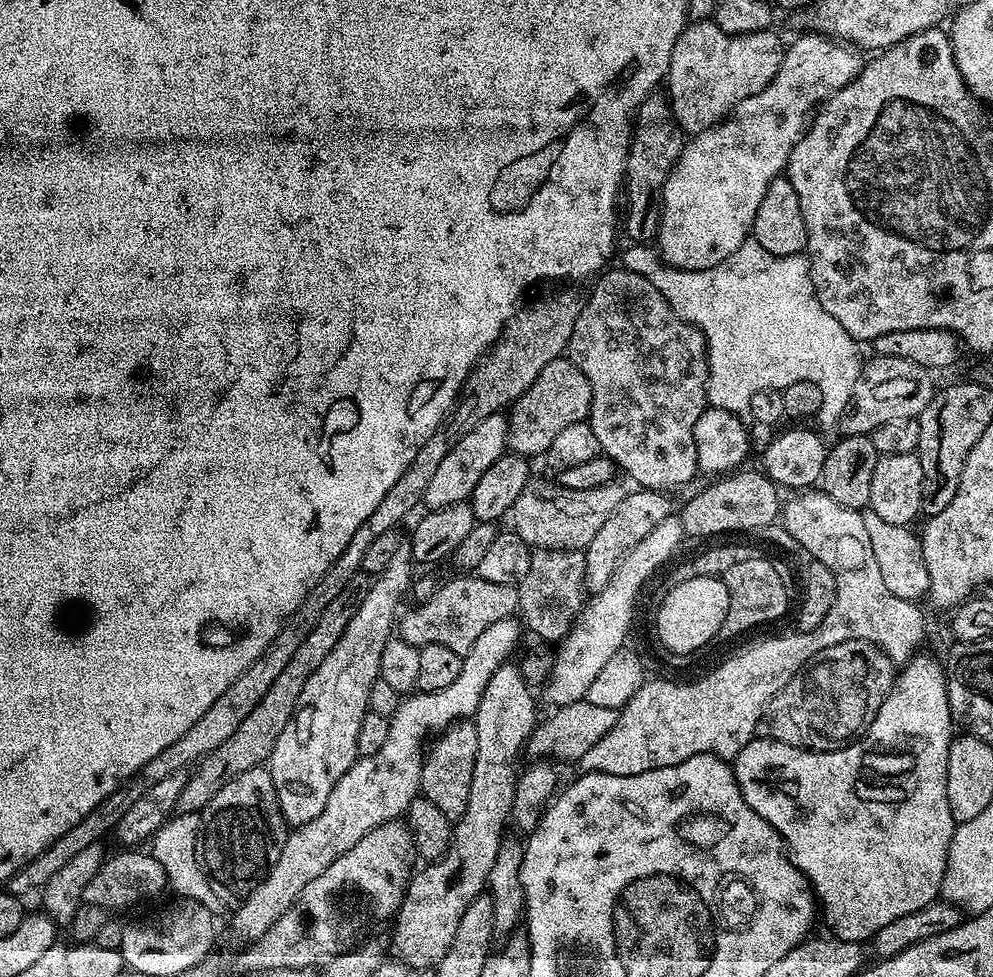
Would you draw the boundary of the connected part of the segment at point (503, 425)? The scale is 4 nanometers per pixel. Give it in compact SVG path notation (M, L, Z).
M495 412L490 414L490 418L478 422L478 426L474 426L474 430L470 430L470 434L466 434L448 451L446 458L442 458L438 471L430 478L430 486L426 486L426 494L422 501L423 507L431 510L465 503L471 497L474 486L478 486L478 481L482 479L482 474L486 474L486 470L490 470L490 466L494 466L494 462L498 462L498 458L505 455L507 446L508 416L504 412Z

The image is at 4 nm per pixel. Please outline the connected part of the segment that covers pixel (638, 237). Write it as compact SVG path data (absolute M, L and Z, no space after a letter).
M653 94L644 100L636 112L632 148L628 151L626 200L628 217L623 217L622 228L628 231L628 240L637 244L655 241L660 234L660 218L664 211L666 178L676 168L678 158L684 153L686 133L672 112L672 105L664 94Z

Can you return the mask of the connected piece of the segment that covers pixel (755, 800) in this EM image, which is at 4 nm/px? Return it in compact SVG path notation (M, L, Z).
M917 654L903 665L902 671L899 673L898 679L893 684L890 694L886 694L886 702L882 702L882 706L878 710L878 714L874 718L874 722L869 726L867 732L863 736L852 741L851 744L846 744L844 747L834 750L833 752L809 752L807 748L795 748L789 744L783 744L777 740L766 740L763 738L754 738L746 746L742 746L742 750L736 755L734 761L734 771L736 773L736 784L740 787L742 798L748 803L752 809L761 816L766 822L770 822L770 826L774 826L776 833L784 839L784 847L788 853L788 858L791 860L798 871L808 879L809 885L814 893L815 899L818 901L819 907L822 909L822 920L832 927L831 935L842 940L851 940L855 938L857 941L864 942L868 939L875 937L878 930L882 930L882 926L890 926L890 922L894 922L894 918L902 918L906 914L914 914L914 910L922 910L926 905L933 903L940 896L940 887L942 886L942 878L946 870L946 862L948 861L948 851L950 850L950 842L952 841L952 833L956 831L956 821L951 816L950 803L947 801L947 760L948 760L948 747L954 737L952 731L952 724L954 725L954 717L950 706L948 705L948 682L946 679L946 668L943 663L940 664L932 656L924 656L925 654Z

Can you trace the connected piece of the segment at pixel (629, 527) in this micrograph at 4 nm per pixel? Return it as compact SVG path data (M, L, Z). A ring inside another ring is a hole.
M637 487L632 491L624 495L622 502L618 502L618 510L614 510L614 514L610 514L610 518L606 518L606 522L602 522L602 530L598 530L598 534L594 534L594 538L590 538L587 548L583 549L586 562L584 586L589 593L600 592L602 586L606 586L606 582L610 582L610 578L616 573L616 567L627 556L628 551L631 548L637 548L642 542L642 538L646 538L646 534L650 534L650 530L654 530L654 526L658 526L658 522L673 515L674 508L665 493L642 487Z

